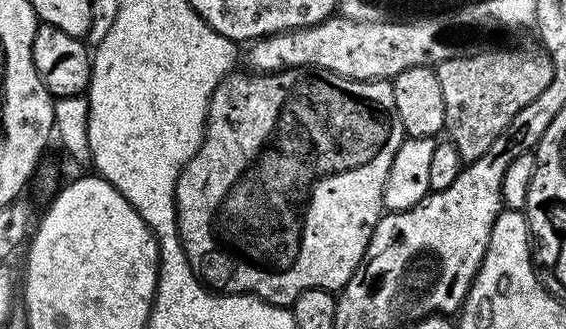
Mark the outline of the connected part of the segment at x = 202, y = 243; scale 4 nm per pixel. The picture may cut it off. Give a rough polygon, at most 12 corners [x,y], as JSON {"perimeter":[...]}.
{"perimeter":[[229,73],[176,182],[191,271],[342,291],[405,137],[390,81]]}

